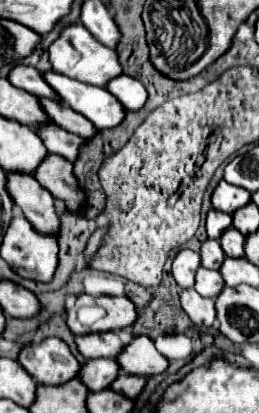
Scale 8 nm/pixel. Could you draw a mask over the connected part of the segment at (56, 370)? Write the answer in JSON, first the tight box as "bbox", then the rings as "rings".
{"bbox":[17,337,81,385],"rings":[[[47,337],[41,343],[27,343],[19,351],[17,361],[37,383],[45,385],[65,383],[77,377],[81,367],[69,347],[57,337]]]}

